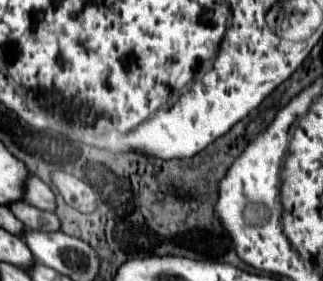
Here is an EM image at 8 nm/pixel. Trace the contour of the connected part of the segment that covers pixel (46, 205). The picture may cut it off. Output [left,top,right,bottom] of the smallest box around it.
[24,175,54,211]

